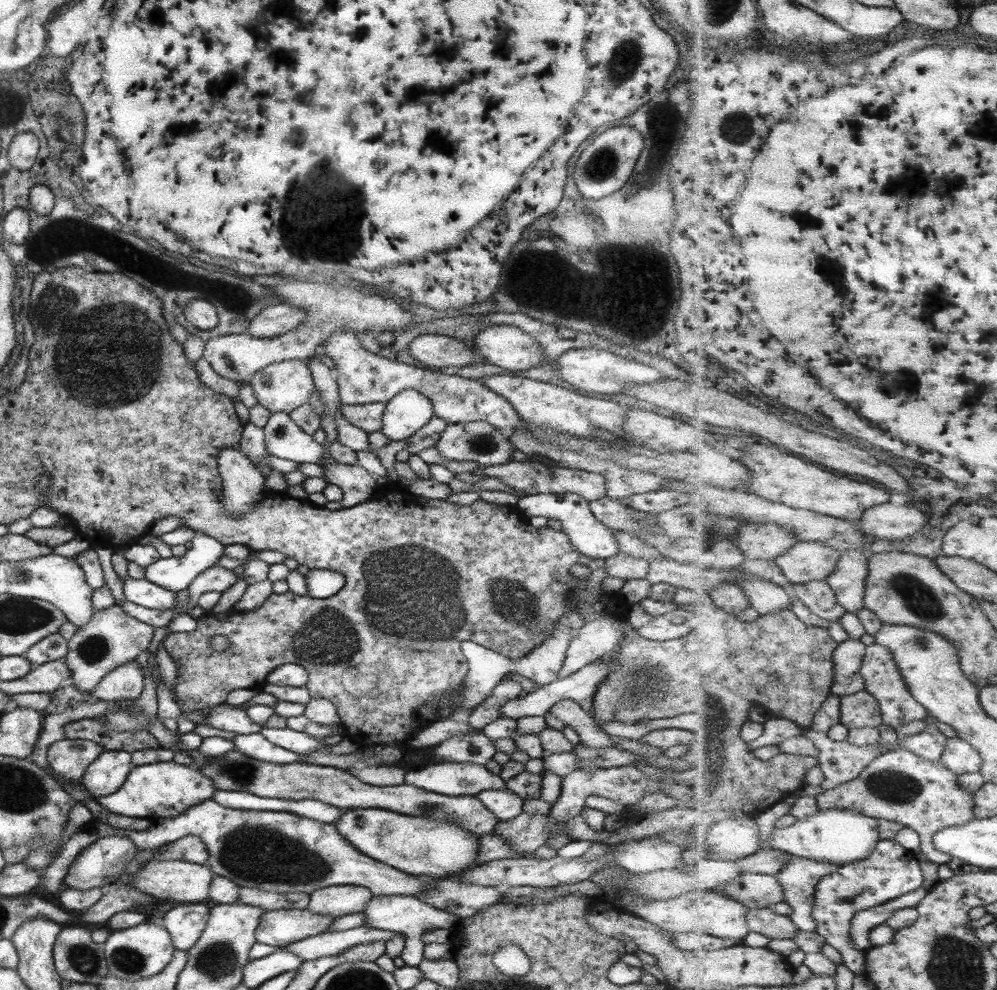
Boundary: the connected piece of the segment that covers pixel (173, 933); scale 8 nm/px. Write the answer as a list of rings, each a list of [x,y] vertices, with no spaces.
[[[179,903],[164,914],[160,925],[167,931],[174,950],[191,948],[206,925],[210,905],[204,903]]]

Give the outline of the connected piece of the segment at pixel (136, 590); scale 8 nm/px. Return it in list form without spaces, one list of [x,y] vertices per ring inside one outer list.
[[[131,579],[122,581],[124,600],[151,608],[151,610],[177,610],[176,593],[155,586],[145,579]]]

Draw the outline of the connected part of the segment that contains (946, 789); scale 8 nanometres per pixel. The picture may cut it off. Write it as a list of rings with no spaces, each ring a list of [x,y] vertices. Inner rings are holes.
[[[895,748],[883,753],[857,779],[831,790],[816,792],[815,797],[821,811],[849,809],[875,819],[900,823],[917,831],[920,848],[931,862],[939,865],[947,865],[952,861],[952,856],[936,847],[934,837],[937,833],[945,828],[968,824],[976,818],[973,793],[967,792],[959,784],[957,775],[940,761],[925,760],[907,748]]]

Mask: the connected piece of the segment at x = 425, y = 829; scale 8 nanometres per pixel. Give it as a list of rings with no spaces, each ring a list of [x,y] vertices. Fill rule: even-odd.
[[[355,808],[344,810],[334,826],[339,836],[361,854],[416,877],[438,880],[477,865],[474,858],[479,837],[459,825],[379,808]]]

